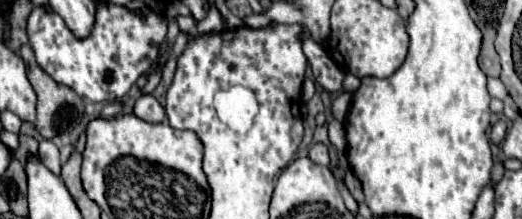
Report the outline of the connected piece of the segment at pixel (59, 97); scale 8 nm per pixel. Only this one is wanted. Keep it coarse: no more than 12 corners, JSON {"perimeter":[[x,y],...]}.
{"perimeter":[[23,45],[37,101],[35,129],[45,139],[69,131],[85,113],[73,89],[53,81]]}

